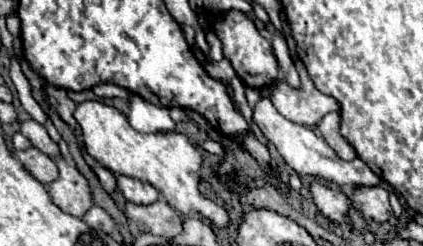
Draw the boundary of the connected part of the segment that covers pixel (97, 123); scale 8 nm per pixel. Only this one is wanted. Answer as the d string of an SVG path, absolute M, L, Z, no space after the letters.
M82 102L78 104L74 118L82 128L82 140L86 150L92 158L96 158L104 168L112 170L114 174L124 174L142 182L152 184L160 190L166 202L184 216L201 214L216 228L228 228L230 216L224 206L208 200L200 192L200 166L202 154L198 146L184 134L178 132L156 132L156 134L142 134L136 132L126 116L112 106L102 102Z

